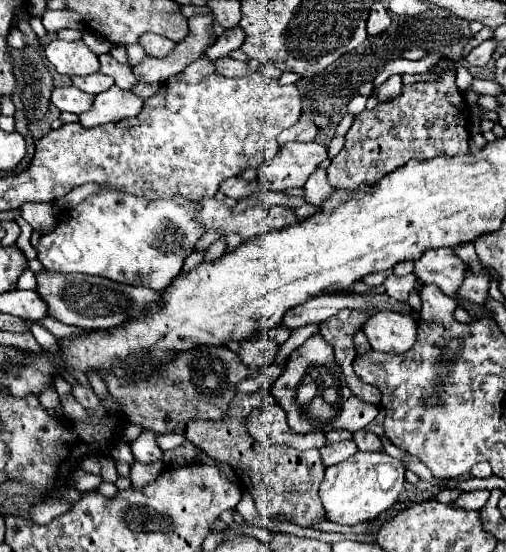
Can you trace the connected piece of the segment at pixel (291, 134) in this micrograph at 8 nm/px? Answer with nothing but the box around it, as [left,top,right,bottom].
[278,117,317,146]

